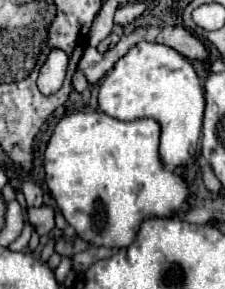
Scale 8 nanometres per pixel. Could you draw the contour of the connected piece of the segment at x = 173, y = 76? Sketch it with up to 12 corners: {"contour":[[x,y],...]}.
{"contour":[[136,43],[104,77],[98,105],[156,119],[164,165],[196,155],[204,93],[176,49]]}

